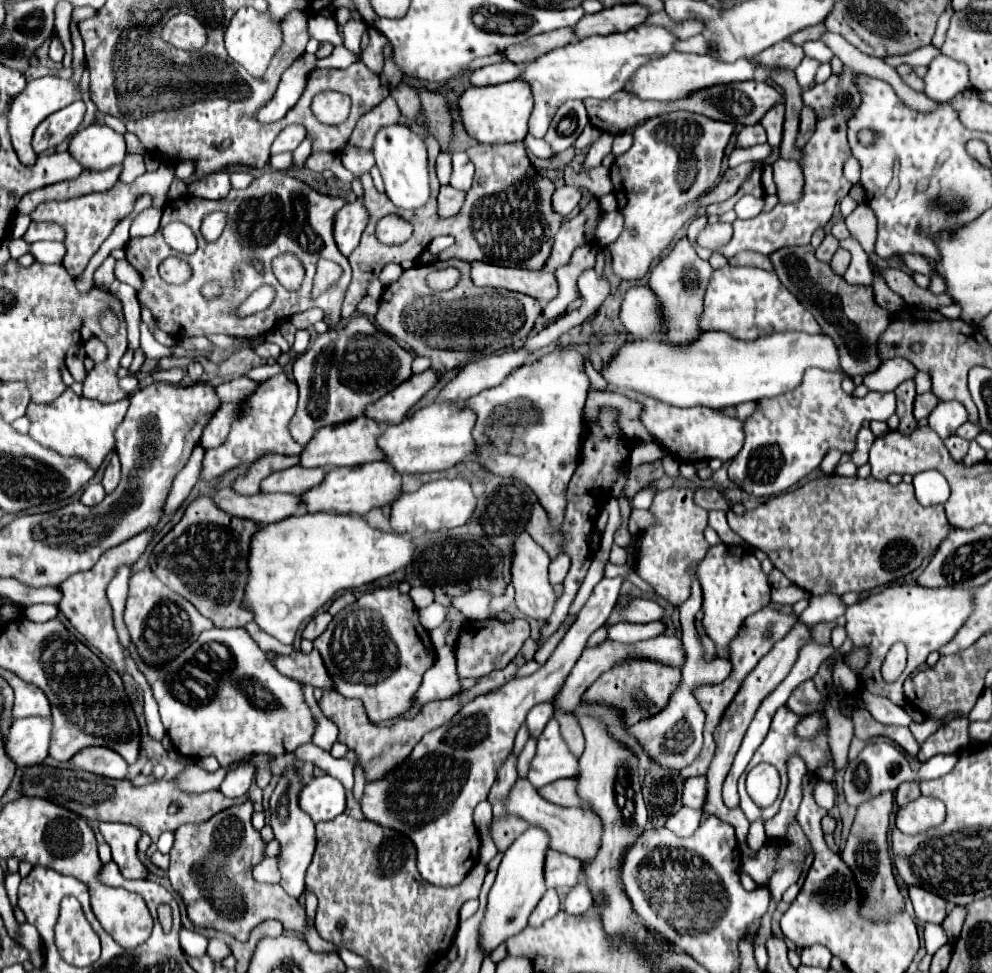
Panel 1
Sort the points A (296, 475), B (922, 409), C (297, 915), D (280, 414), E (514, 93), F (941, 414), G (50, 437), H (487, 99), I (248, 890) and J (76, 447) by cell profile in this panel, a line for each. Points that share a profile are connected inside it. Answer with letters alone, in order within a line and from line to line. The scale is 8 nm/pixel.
A
B
C I
D
E H
F
G J

